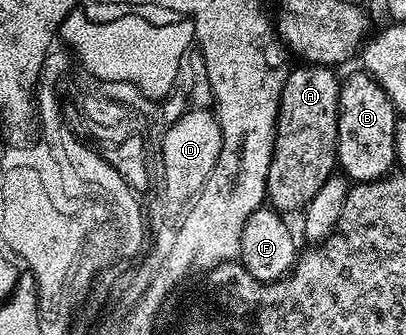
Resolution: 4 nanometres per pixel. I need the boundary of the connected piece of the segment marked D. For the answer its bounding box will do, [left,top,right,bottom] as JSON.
[161,107,222,203]

